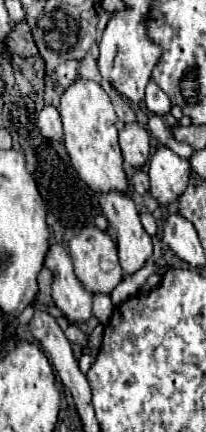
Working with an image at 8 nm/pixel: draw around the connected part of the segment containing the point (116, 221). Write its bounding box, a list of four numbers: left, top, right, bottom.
[99,192,153,276]

